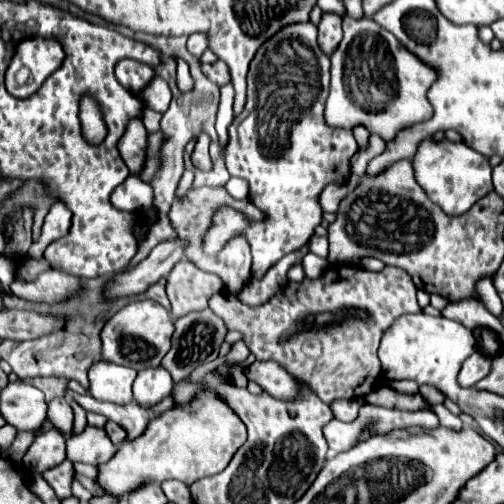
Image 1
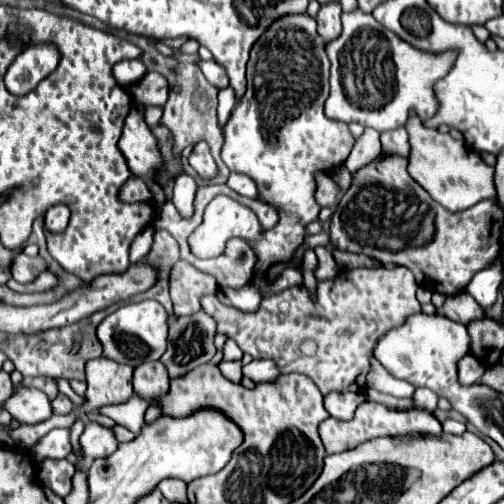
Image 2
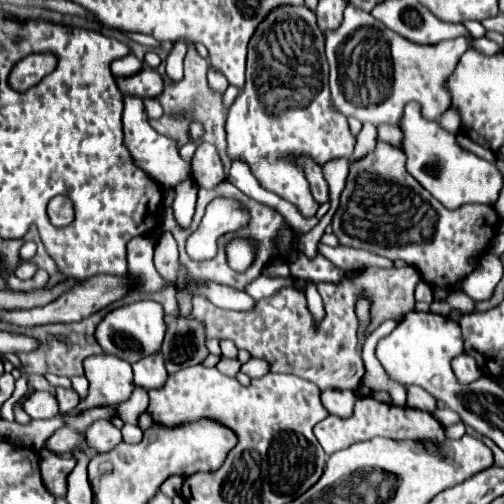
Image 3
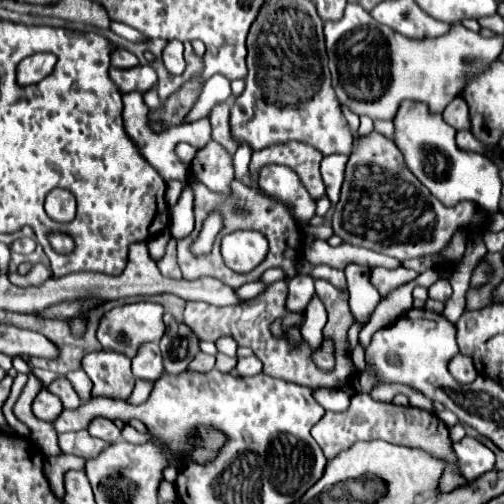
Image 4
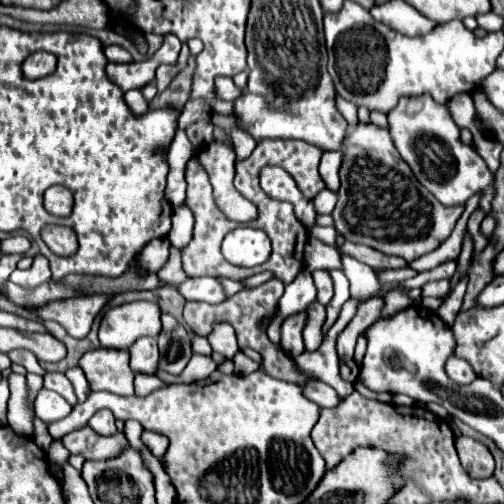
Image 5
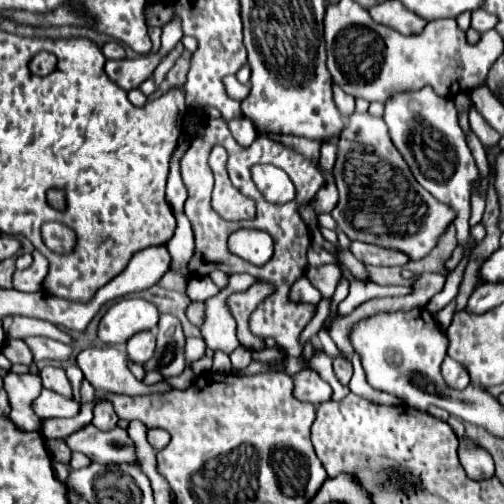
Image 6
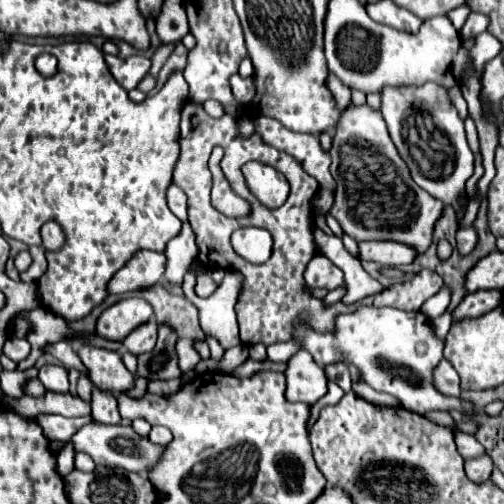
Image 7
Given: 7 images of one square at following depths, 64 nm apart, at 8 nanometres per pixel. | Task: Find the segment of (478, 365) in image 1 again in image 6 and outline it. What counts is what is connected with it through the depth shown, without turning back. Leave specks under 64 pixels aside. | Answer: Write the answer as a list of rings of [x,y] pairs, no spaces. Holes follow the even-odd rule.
[[[450,356],[442,364],[442,376],[448,382],[448,386],[452,386],[452,388],[466,388],[470,384],[468,370],[462,364],[458,364],[456,360],[452,360]]]

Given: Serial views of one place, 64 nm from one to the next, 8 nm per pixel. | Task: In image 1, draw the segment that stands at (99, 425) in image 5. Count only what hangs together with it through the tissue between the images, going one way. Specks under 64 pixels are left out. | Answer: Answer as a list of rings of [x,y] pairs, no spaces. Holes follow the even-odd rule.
[[[86,426],[80,434],[66,438],[66,460],[84,464],[104,464],[114,456],[116,448],[102,428]]]

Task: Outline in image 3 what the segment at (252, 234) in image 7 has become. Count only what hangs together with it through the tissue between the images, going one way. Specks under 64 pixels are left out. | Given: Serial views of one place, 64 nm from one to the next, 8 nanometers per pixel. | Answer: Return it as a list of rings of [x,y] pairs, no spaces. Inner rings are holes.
[[[232,240],[226,246],[228,252],[228,264],[232,264],[232,268],[236,268],[238,272],[244,272],[244,268],[248,268],[248,264],[252,262],[252,254],[254,254],[254,246],[248,240]]]

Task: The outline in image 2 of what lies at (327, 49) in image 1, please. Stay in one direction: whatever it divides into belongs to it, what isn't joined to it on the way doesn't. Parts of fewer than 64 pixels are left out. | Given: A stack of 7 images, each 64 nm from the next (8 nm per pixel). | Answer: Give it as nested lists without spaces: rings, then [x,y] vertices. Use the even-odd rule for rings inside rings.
[[[326,4],[320,8],[318,12],[318,34],[324,40],[324,44],[336,40],[342,32],[342,24],[340,24],[340,4]]]

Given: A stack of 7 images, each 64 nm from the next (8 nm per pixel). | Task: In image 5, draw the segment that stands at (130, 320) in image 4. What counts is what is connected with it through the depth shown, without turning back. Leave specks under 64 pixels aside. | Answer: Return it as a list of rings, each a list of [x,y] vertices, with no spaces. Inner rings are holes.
[[[130,302],[110,308],[100,322],[100,344],[104,348],[128,350],[138,338],[156,338],[162,330],[160,306],[154,302]]]

